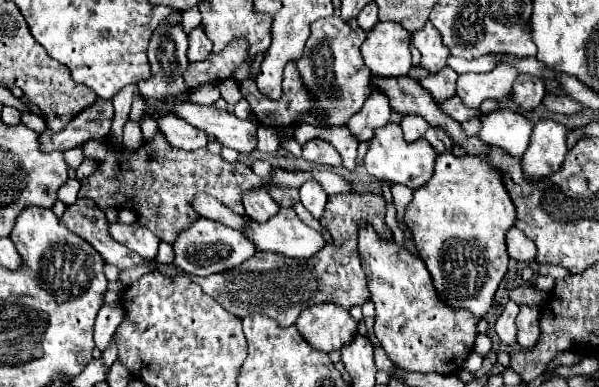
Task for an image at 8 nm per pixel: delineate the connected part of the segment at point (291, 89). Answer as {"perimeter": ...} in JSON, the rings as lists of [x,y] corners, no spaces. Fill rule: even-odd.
{"perimeter":[[[250,63],[248,65],[242,65],[234,75],[232,75],[238,83],[240,83],[240,89],[242,89],[242,95],[250,101],[250,107],[252,107],[252,113],[258,117],[260,125],[266,125],[266,127],[288,127],[288,125],[296,125],[296,123],[310,123],[310,121],[316,121],[314,117],[304,117],[306,111],[310,109],[312,101],[310,101],[310,95],[306,89],[302,89],[302,81],[298,79],[298,69],[294,63],[288,63],[286,69],[284,69],[284,93],[278,101],[270,101],[266,99],[264,95],[258,93],[256,89],[256,83],[254,83],[254,77],[250,79]]]}

